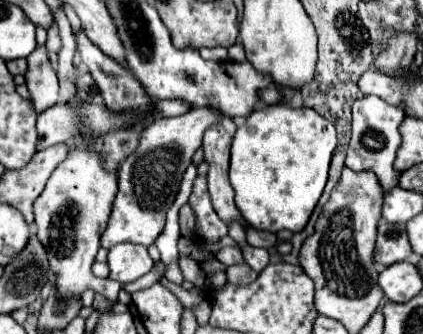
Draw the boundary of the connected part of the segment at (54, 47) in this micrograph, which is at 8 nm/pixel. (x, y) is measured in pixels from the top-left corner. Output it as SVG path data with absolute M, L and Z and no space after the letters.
M56 21L48 27L48 41L46 41L46 47L48 51L52 53L58 53L62 49L62 41L60 41L60 29L56 25Z

